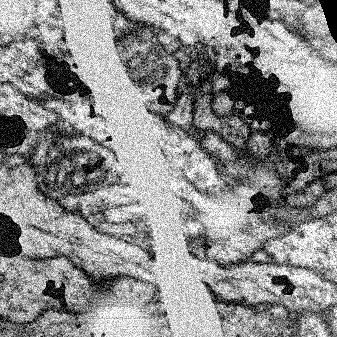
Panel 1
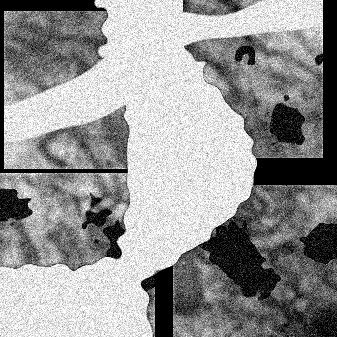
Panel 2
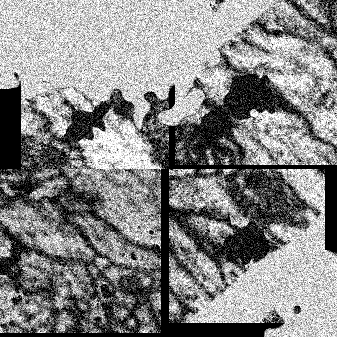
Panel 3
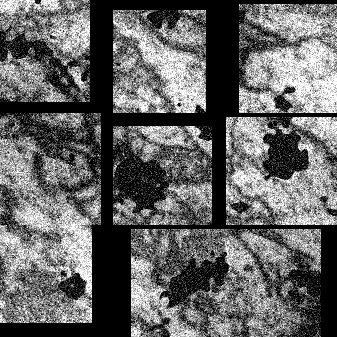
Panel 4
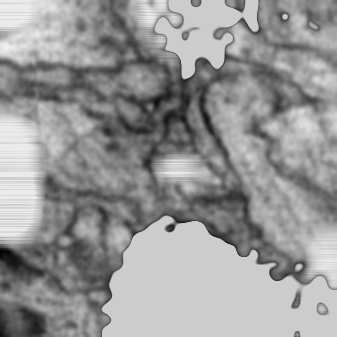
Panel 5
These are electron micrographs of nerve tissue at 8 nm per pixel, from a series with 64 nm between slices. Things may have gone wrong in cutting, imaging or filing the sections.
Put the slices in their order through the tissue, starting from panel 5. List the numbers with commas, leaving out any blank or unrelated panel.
5, 4, 1, 3, 2

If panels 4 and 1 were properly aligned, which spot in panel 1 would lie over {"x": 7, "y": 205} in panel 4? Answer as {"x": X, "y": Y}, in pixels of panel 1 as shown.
{"x": 299, "y": 46}

